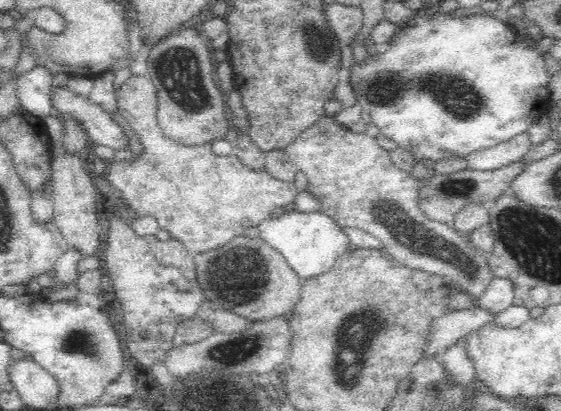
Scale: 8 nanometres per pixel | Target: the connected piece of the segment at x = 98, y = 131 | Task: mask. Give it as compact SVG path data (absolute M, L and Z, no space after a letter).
M53 89L53 91L55 91L53 109L77 117L85 125L91 145L105 145L113 151L115 149L129 151L127 135L101 107L85 101L81 95L75 95L69 89Z

